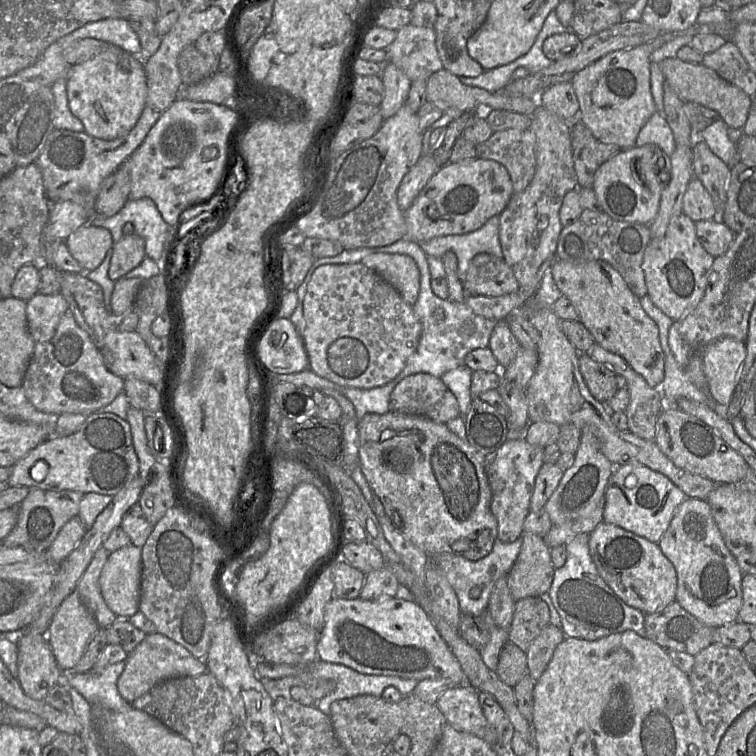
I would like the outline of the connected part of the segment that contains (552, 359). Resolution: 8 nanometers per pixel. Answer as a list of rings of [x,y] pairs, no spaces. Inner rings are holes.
[[[534,304],[526,306],[531,324],[540,335],[535,374],[527,388],[526,397],[530,423],[550,422],[558,426],[574,424],[580,429],[589,427],[599,443],[601,452],[615,466],[642,464],[666,476],[677,486],[686,498],[706,500],[717,486],[713,481],[678,468],[662,451],[655,441],[647,441],[631,433],[619,430],[612,422],[611,414],[605,403],[597,401],[589,392],[579,369],[579,352],[561,329],[561,320],[552,308],[537,309]]]

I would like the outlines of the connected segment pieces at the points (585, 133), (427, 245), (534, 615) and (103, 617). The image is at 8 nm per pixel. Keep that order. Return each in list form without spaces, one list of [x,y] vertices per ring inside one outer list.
[[[579,119],[571,121],[571,146],[578,188],[588,189],[593,187],[598,168],[622,150],[618,145],[596,139]]]
[[[494,215],[491,217],[481,228],[466,234],[460,235],[447,235],[435,237],[431,240],[423,243],[418,243],[426,256],[433,256],[442,259],[443,255],[452,251],[457,256],[457,275],[460,281],[463,283],[466,279],[466,274],[470,266],[471,260],[479,253],[488,253],[496,256],[497,258],[503,258],[503,252],[499,238],[500,227],[500,215]]]
[[[540,597],[519,600],[515,603],[513,620],[508,631],[508,642],[526,652],[531,642],[549,623],[549,608]]]
[[[100,547],[80,579],[76,591],[82,602],[94,616],[100,628],[110,627],[118,616],[107,606],[100,588],[100,575],[110,555],[104,547]]]

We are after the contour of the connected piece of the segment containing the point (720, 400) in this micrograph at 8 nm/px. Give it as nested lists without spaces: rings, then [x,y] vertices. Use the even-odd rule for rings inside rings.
[[[722,338],[705,348],[703,371],[707,379],[707,394],[717,413],[722,413],[722,408],[729,404],[745,357],[745,342],[733,338]]]

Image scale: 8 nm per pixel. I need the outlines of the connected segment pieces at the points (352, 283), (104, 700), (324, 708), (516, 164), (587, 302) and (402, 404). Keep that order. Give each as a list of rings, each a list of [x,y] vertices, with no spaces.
[[[362,263],[319,266],[304,296],[303,315],[309,369],[343,387],[370,389],[393,380],[415,352],[422,333],[413,306]]]
[[[126,660],[108,666],[102,673],[69,672],[67,685],[81,694],[89,704],[100,704],[113,712],[123,713],[132,708],[117,689]]]
[[[318,658],[306,666],[305,670],[311,675],[311,680],[333,679],[336,682],[335,690],[316,702],[316,707],[328,716],[334,701],[358,695],[381,697],[384,689],[389,686],[395,687],[406,696],[413,693],[419,682],[397,676],[362,674],[345,665],[324,662]]]
[[[531,128],[525,130],[506,129],[494,132],[485,142],[477,145],[477,156],[502,164],[512,180],[514,194],[524,191],[531,183],[536,171],[536,136]]]
[[[556,258],[551,266],[554,281],[575,306],[578,320],[592,334],[595,342],[605,350],[620,355],[652,388],[660,388],[664,379],[664,353],[656,323],[647,315],[640,298],[605,261],[573,264]]]
[[[415,373],[402,379],[390,395],[390,411],[417,415],[446,424],[460,416],[459,404],[443,381]]]

